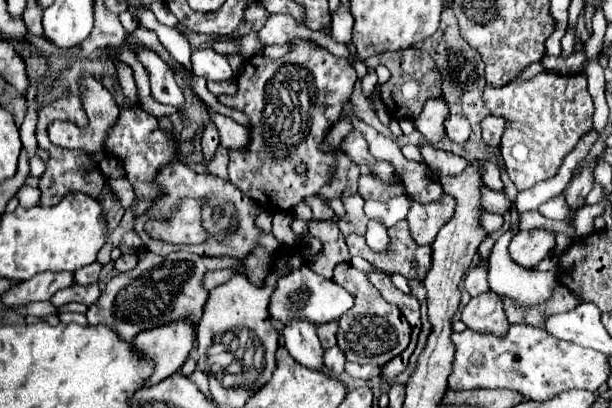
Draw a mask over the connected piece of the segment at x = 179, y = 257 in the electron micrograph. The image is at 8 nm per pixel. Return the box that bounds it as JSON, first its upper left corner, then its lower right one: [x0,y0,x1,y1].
[88,252,246,342]

